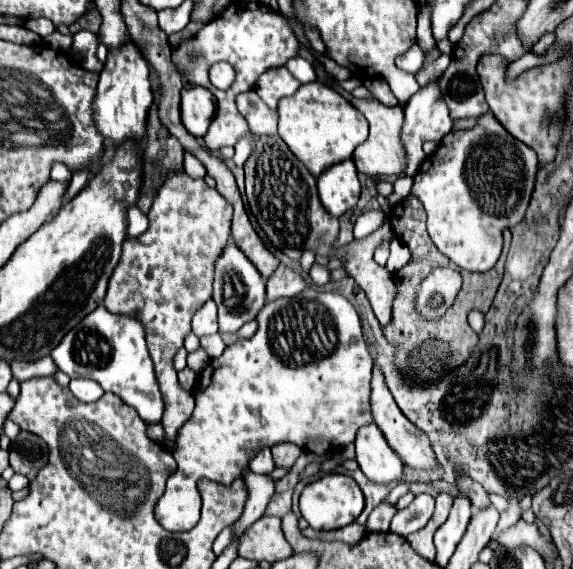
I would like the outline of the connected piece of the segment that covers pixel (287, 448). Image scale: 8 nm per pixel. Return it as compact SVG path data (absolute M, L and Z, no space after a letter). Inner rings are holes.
M283 442L283 444L275 444L275 446L271 446L271 452L273 452L273 460L275 460L277 466L291 468L291 466L295 464L295 460L299 458L301 448L299 448L297 444Z

